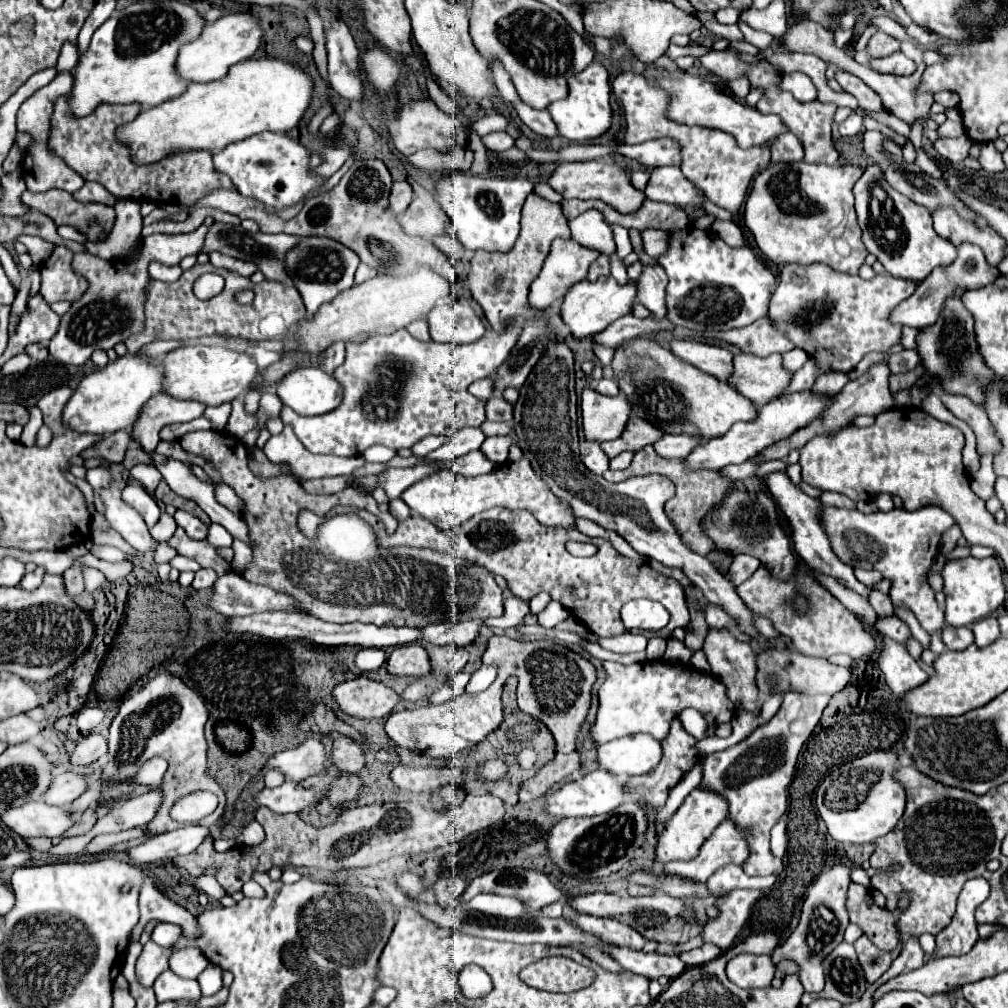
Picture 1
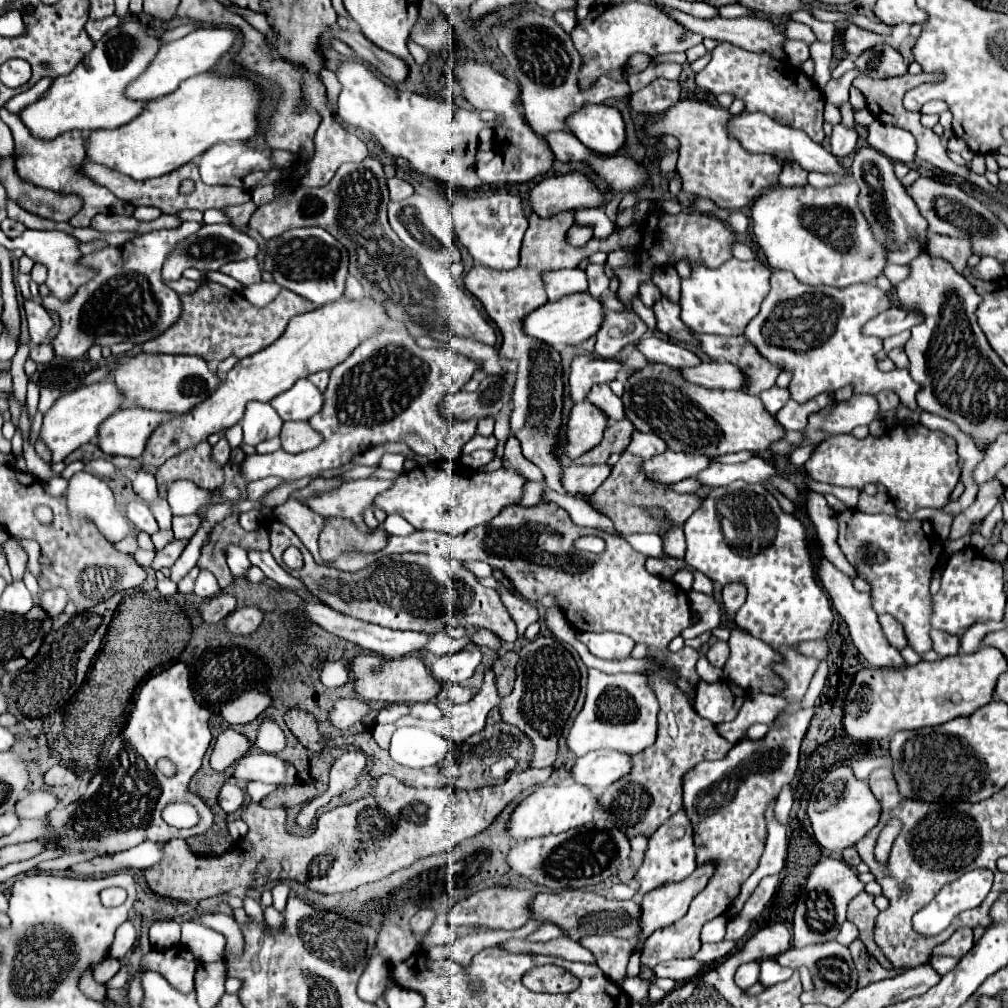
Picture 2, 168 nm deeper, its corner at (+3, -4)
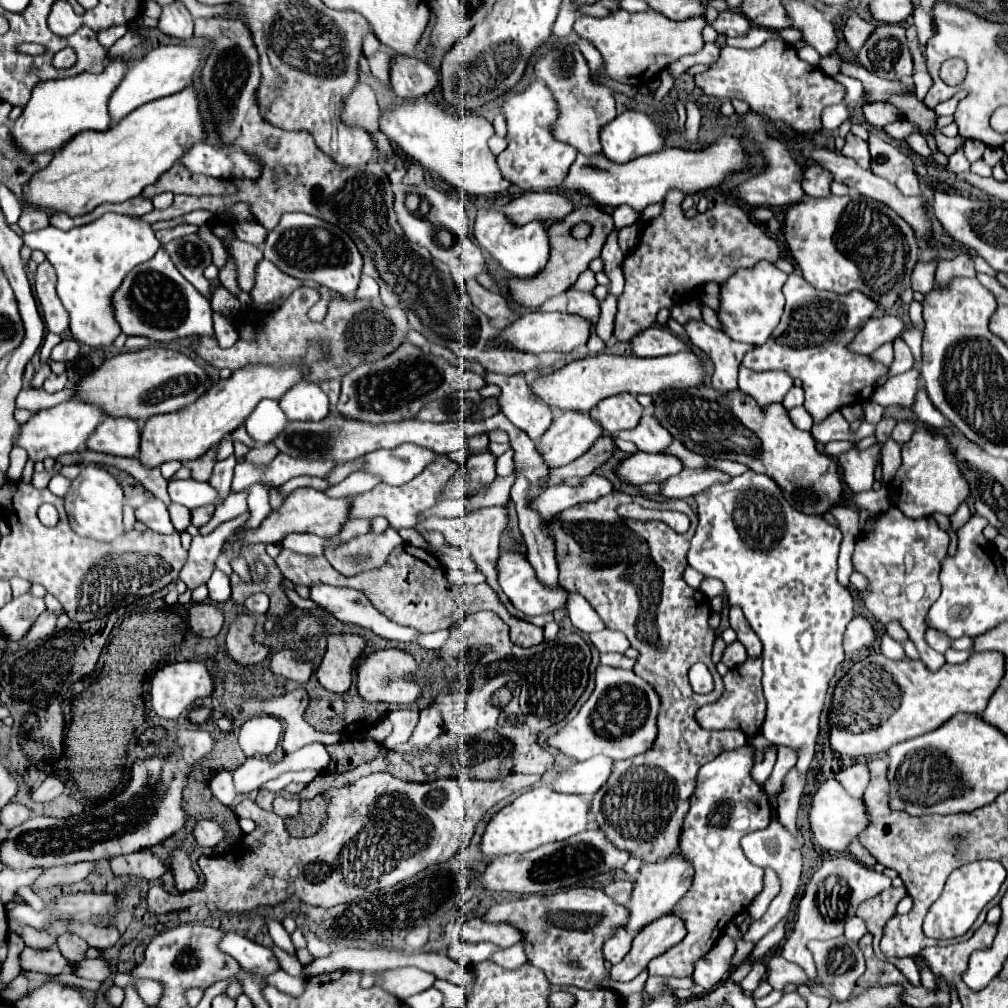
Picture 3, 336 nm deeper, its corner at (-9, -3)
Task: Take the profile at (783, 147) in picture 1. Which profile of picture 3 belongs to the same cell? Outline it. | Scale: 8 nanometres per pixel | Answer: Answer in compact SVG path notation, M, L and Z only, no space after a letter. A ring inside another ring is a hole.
M809 166L805 168L805 178L803 178L803 190L811 198L825 198L831 196L831 182L833 174L827 172L821 166Z

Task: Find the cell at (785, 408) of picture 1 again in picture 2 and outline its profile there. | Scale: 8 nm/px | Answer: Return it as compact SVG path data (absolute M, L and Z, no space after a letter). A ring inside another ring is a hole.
M667 449L663 455L657 455L655 459L643 461L645 471L653 475L653 479L661 483L679 483L687 477L697 477L703 469L711 465L711 457L707 455L689 455L689 453L675 453Z

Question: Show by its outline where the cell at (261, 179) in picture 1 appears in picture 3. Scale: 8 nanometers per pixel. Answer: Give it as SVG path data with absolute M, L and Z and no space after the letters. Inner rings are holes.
M197 142L183 152L179 162L193 174L205 174L213 178L229 178L231 176L231 160L215 146L205 142Z

